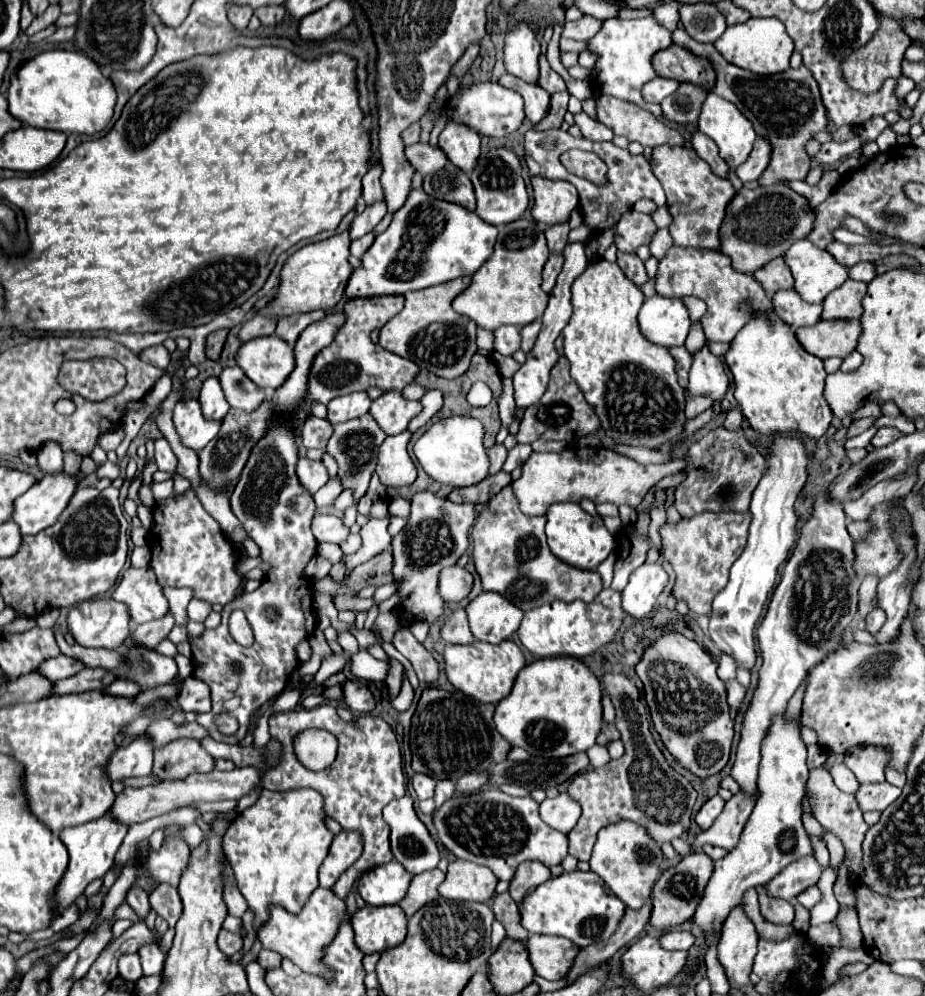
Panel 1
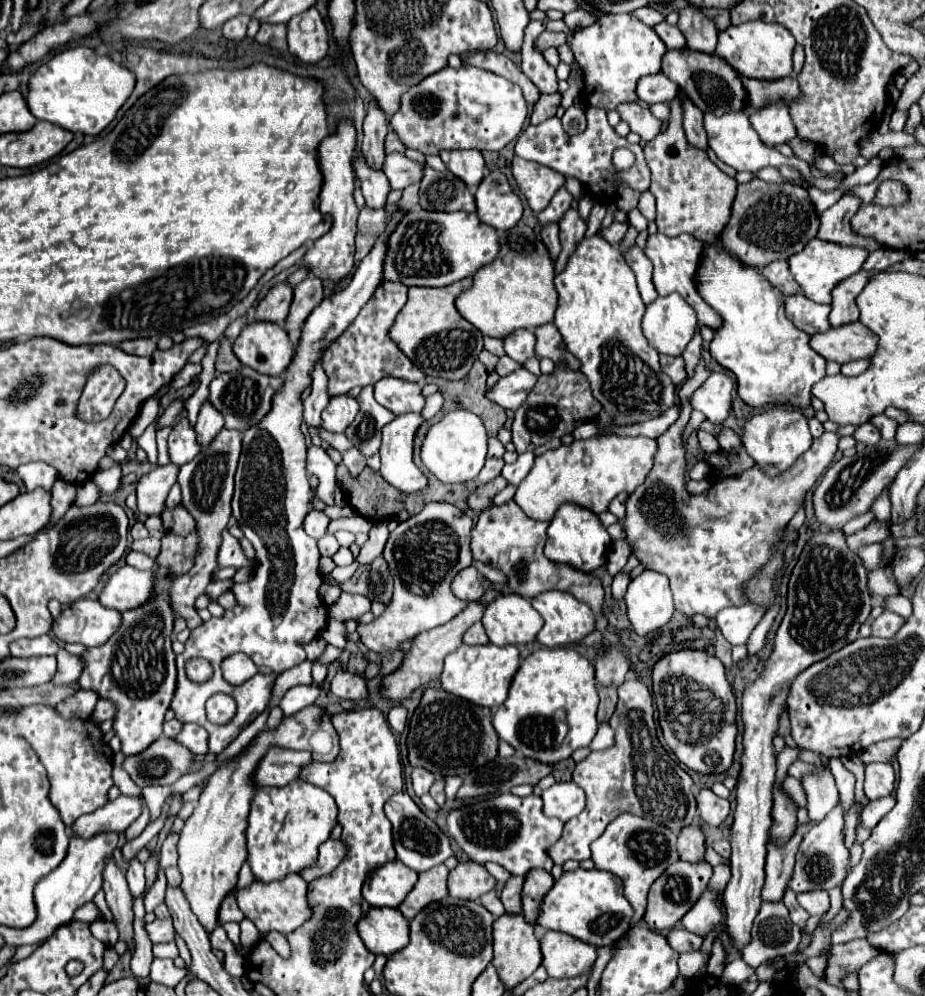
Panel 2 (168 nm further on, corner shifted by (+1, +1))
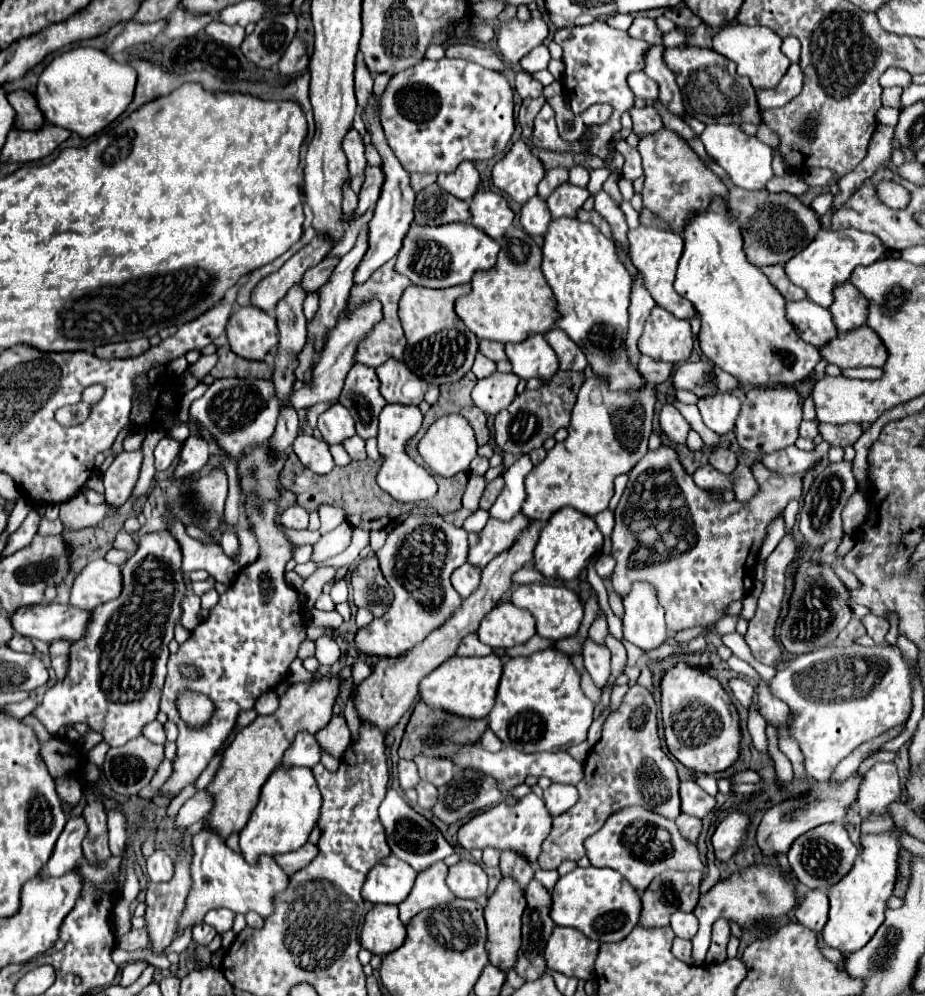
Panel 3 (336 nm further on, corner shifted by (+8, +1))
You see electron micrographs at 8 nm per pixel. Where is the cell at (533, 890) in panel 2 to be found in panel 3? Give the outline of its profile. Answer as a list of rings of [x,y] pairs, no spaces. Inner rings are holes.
[[[534,878],[524,890],[526,910],[522,914],[522,948],[516,962],[516,972],[524,980],[540,978],[548,968],[544,962],[544,948],[552,934],[550,920],[550,892]]]

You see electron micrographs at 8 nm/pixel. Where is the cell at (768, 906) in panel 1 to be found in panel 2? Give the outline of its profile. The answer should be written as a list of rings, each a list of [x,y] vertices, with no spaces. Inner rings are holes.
[[[797,830],[785,844],[773,844],[767,842],[767,862],[765,862],[765,886],[761,892],[763,900],[779,902],[783,898],[783,892],[787,888],[787,882],[793,874],[795,854],[799,848],[803,834]]]

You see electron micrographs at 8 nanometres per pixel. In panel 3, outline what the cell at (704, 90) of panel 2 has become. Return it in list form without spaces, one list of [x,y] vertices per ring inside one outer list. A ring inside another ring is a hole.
[[[680,46],[664,50],[664,64],[668,64],[668,68],[676,76],[688,116],[698,118],[704,124],[760,124],[756,90],[748,80],[736,74],[734,64],[730,64],[726,56],[698,46]]]

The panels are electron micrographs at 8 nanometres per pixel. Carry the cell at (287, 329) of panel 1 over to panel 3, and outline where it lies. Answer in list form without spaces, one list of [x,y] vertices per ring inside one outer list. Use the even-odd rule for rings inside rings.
[[[324,258],[318,266],[310,268],[304,276],[300,286],[304,288],[304,292],[318,292],[320,286],[324,286],[332,274],[332,270],[336,268],[336,264],[340,262],[340,258]]]

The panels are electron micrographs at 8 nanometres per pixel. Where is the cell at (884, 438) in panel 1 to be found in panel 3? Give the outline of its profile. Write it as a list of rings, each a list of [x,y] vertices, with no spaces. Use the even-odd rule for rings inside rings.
[[[820,424],[820,434],[824,436],[826,442],[832,446],[850,446],[862,436],[862,426],[860,424]]]

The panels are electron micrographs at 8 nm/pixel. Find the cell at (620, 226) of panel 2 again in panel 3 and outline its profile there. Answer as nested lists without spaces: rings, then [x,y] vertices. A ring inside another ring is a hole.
[[[580,210],[580,212],[578,212],[578,218],[580,218],[582,222],[592,222],[596,228],[600,228],[600,232],[602,232],[606,238],[612,238],[612,232],[610,232],[608,222],[606,222],[606,220],[596,212],[596,210],[592,210],[592,212]]]

